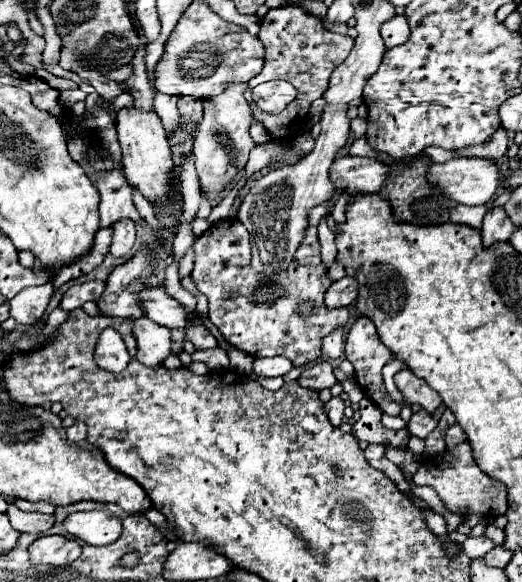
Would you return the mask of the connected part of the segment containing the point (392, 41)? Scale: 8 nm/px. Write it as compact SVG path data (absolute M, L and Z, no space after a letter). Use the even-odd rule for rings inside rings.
M394 16L390 22L382 24L380 32L382 32L382 38L388 48L400 46L410 38L410 28L408 28L408 22L404 16Z

